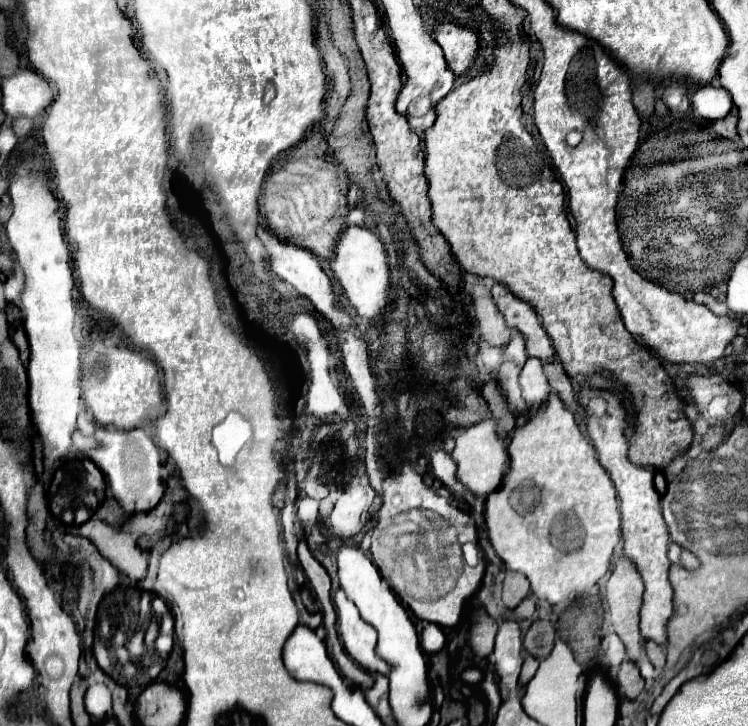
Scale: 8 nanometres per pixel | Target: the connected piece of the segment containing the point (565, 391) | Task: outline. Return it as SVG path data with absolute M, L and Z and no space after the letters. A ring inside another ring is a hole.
M554 360L554 362L544 362L544 374L546 374L552 390L566 402L566 406L568 406L570 410L578 412L580 406L578 406L578 402L576 402L576 392L574 392L574 388L572 388L570 378L568 378L568 374L564 372L562 364L560 364L558 360Z

